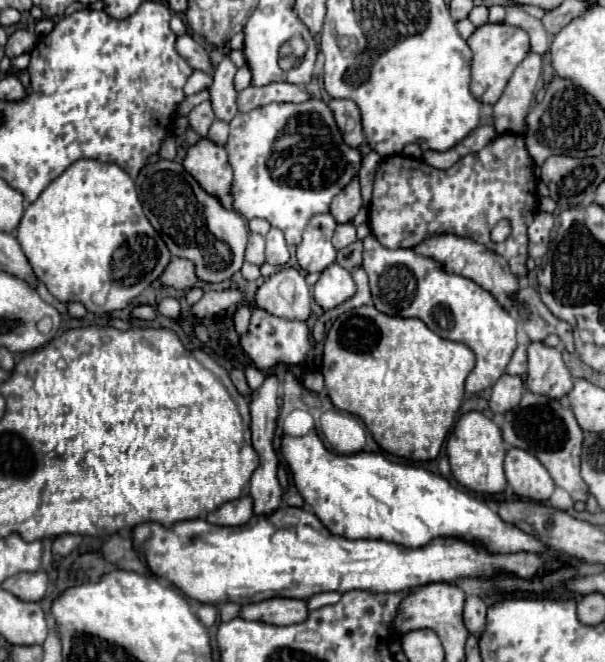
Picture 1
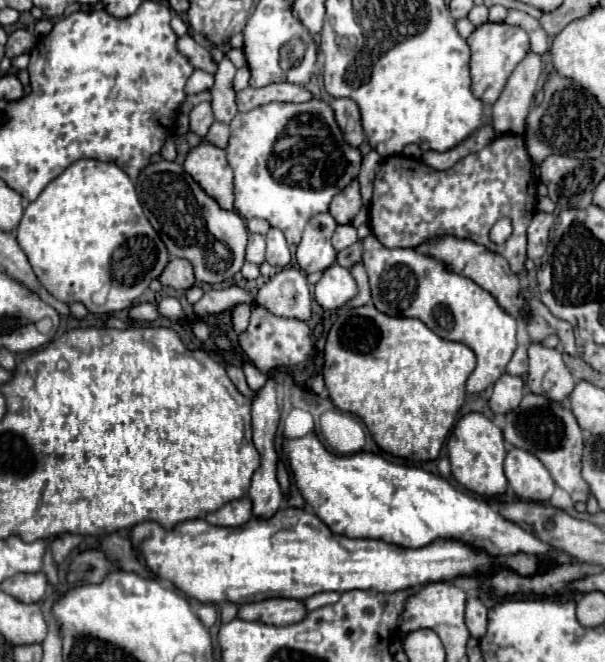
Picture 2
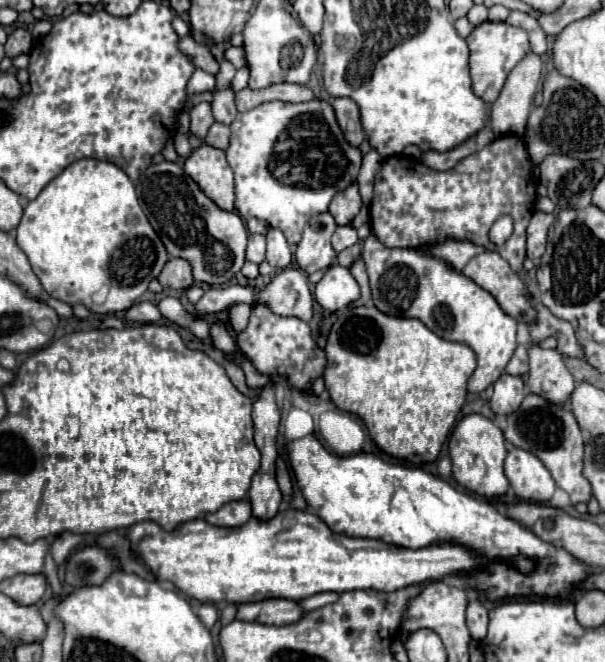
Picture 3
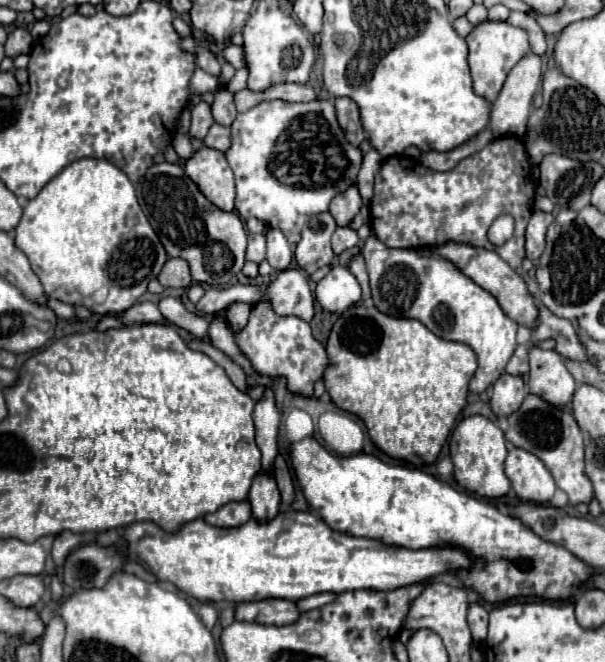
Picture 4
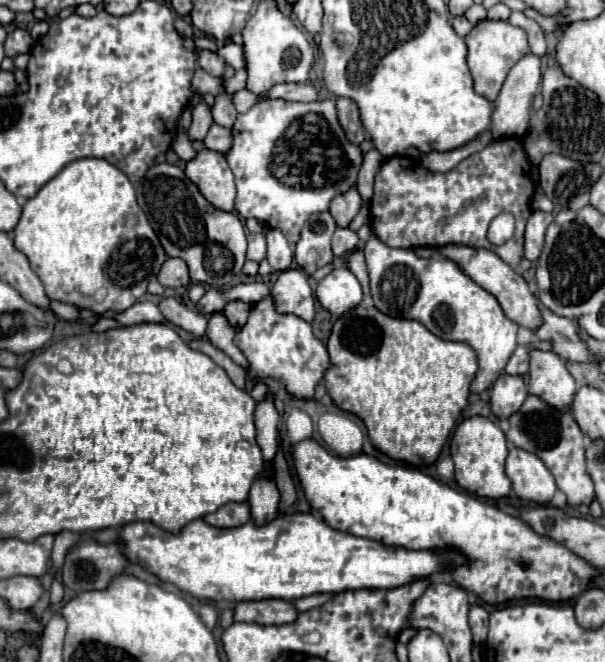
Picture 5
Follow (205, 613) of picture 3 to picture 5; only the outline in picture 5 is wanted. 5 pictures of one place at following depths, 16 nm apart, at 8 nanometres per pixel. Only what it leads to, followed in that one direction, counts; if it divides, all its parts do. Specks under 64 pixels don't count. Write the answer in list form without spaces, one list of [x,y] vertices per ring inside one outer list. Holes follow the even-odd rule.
[[[204,604],[204,606],[200,608],[200,618],[202,618],[202,622],[204,622],[210,630],[214,628],[214,624],[216,624],[216,620],[218,620],[216,610],[214,610],[212,606],[208,606],[208,604]]]

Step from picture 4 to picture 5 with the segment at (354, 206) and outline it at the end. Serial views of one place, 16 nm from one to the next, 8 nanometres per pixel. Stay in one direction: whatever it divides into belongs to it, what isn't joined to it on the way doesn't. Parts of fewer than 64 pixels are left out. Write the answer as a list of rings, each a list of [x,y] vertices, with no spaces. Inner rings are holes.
[[[350,188],[348,192],[336,196],[330,204],[330,214],[338,228],[348,228],[348,224],[354,220],[354,216],[360,212],[360,194],[356,188]]]

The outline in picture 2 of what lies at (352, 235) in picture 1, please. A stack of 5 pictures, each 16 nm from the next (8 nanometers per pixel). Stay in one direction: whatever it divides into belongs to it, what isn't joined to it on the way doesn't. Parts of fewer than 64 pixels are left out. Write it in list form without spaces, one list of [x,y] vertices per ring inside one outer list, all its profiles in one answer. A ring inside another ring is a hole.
[[[346,224],[346,226],[338,226],[338,228],[336,228],[336,232],[334,232],[334,236],[332,236],[332,246],[334,246],[336,252],[352,246],[354,242],[358,242],[356,228],[354,228],[354,226]]]

